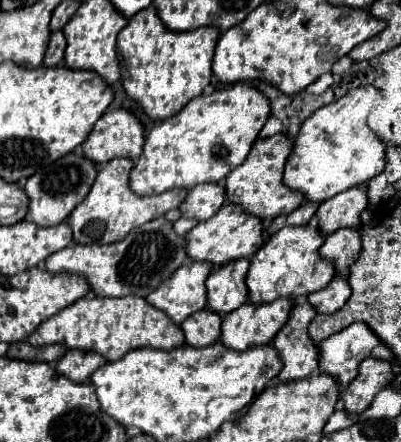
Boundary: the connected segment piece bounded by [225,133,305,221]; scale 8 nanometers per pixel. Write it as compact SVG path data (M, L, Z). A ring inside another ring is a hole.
M277 133L267 139L257 139L253 143L251 153L247 155L245 163L235 167L231 175L225 179L225 189L227 189L227 201L241 205L247 213L257 215L265 221L277 217L277 215L287 215L295 211L305 199L299 195L299 191L291 191L289 187L283 187L283 167L287 157L293 151L295 139L289 137L287 133Z

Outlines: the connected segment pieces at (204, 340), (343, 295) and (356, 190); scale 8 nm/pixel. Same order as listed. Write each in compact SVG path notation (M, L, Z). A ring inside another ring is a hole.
M201 309L195 315L187 317L187 321L181 325L185 331L185 343L193 347L207 347L215 343L221 335L221 321L223 317L215 315L215 311L209 309Z
M337 275L323 291L315 291L315 295L309 295L307 299L317 309L317 313L331 313L341 309L349 299L349 295L351 295L351 287L347 283L347 277Z
M351 187L351 191L343 191L335 195L335 199L327 199L317 209L319 229L323 235L329 235L341 227L355 227L359 223L361 211L367 207L367 187Z

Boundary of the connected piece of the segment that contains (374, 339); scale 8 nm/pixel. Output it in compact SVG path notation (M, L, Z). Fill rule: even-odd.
M353 323L319 343L319 371L337 377L339 385L347 387L359 375L361 361L379 345L381 339L371 331L371 327L365 323Z

